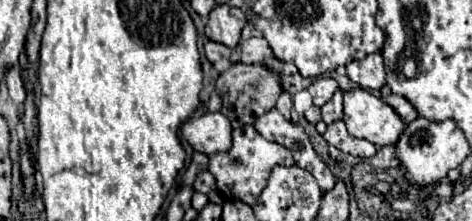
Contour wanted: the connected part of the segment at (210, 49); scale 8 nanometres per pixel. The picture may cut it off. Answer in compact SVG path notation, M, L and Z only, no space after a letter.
M208 40L206 44L204 44L204 54L206 54L206 58L214 64L216 60L220 60L220 58L230 58L230 48L228 46L224 46L224 44L218 44L218 42L212 42L212 40Z

